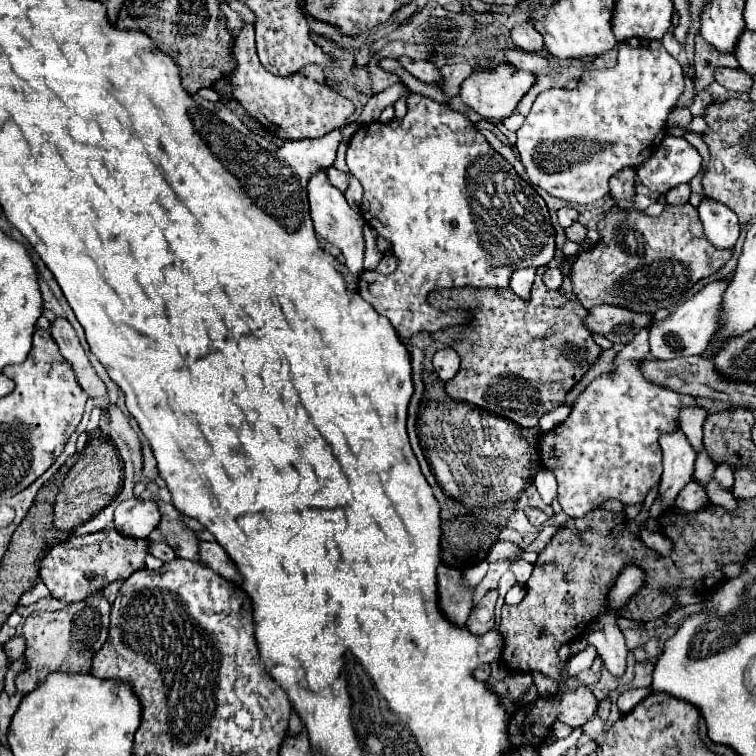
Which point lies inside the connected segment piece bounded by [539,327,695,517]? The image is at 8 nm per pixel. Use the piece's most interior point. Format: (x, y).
(609, 447)

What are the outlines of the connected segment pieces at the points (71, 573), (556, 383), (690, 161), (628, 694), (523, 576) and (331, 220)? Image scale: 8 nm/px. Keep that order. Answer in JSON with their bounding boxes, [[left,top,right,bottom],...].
[[41,529,149,603],[427,267,603,427],[637,137,701,193],[617,687,651,713],[511,559,533,585],[307,169,365,277]]

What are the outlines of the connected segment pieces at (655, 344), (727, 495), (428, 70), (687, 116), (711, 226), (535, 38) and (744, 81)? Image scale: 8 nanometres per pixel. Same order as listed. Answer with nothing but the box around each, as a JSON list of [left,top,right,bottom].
[[649,281,727,359],[705,476,737,511],[399,57,443,85],[668,106,693,126],[697,199,739,249],[511,21,543,53],[715,69,753,93]]

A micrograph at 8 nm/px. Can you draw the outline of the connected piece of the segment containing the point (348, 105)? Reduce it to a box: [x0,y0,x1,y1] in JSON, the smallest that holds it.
[229,1,355,141]

